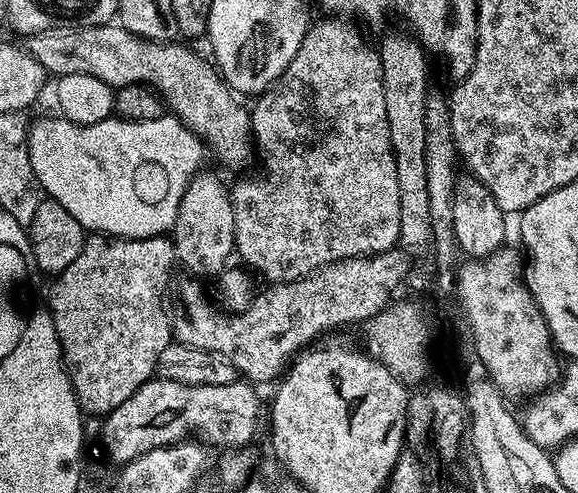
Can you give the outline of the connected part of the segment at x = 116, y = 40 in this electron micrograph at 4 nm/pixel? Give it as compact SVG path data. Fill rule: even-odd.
M118 22L89 25L88 27L54 27L45 29L36 35L26 36L25 49L34 57L48 76L58 77L69 73L89 73L89 77L97 77L105 81L113 89L145 83L158 91L166 110L180 119L189 130L203 140L204 144L227 167L243 167L253 159L253 140L251 138L251 112L238 103L236 92L223 82L223 76L210 62L207 63L195 51L190 51L182 42L154 43L148 39L137 37L120 27Z

